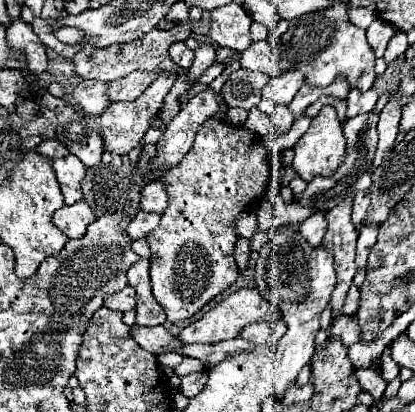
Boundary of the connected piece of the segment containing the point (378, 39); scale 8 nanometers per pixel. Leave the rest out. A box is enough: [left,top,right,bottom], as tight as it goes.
[366,17,396,57]

